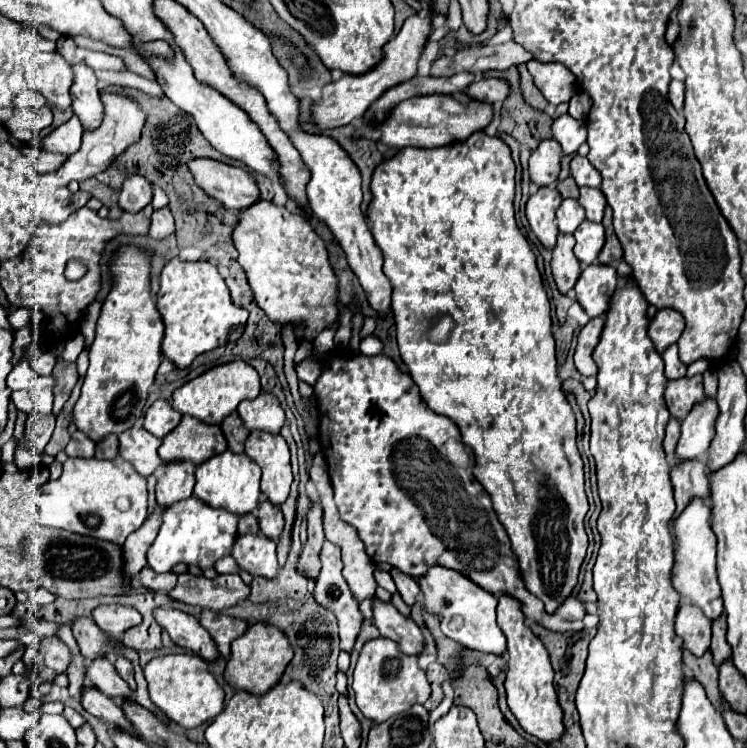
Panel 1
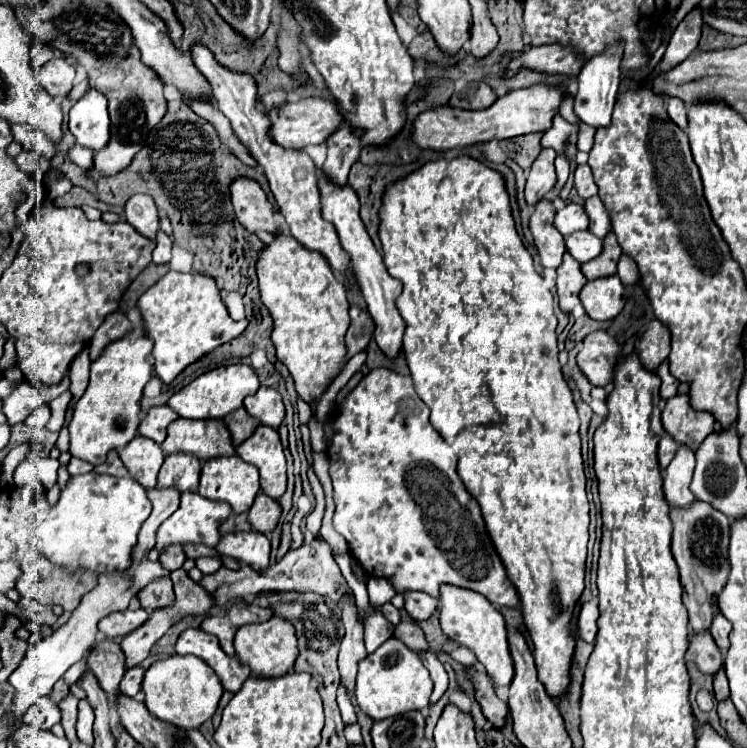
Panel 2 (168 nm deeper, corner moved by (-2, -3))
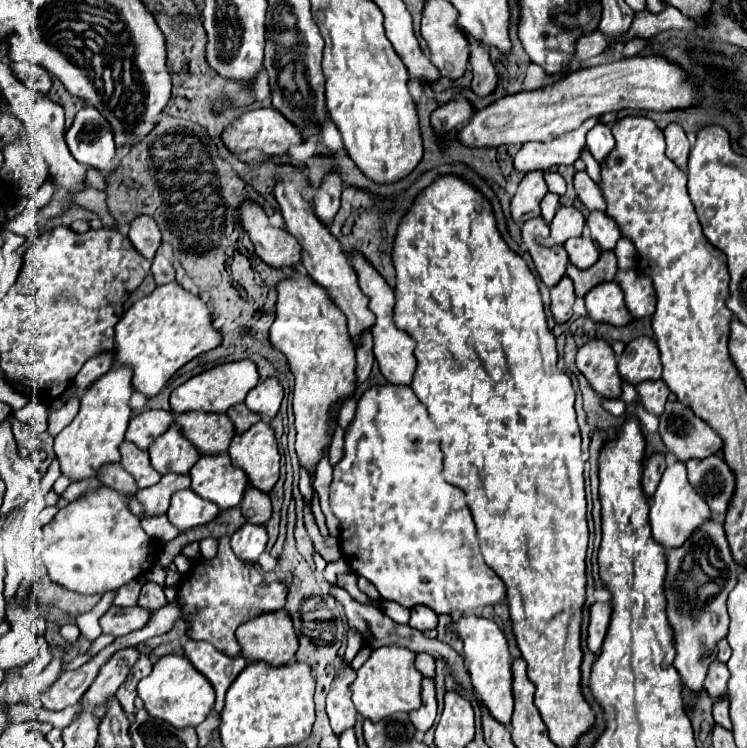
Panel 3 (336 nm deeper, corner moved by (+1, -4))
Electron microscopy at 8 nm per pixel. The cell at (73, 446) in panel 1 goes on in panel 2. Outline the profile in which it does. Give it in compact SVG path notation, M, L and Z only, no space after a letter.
M71 457L67 469L69 469L69 475L77 475L77 473L89 473L89 471L93 471L93 465L87 463L87 461L83 461L83 459Z

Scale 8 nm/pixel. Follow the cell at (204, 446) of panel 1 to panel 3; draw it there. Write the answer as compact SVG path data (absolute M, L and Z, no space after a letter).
M192 410L180 414L176 422L200 454L224 454L236 434L234 424L226 414Z

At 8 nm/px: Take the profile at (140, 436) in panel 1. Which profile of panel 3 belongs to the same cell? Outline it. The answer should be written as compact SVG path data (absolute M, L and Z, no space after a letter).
M122 442L120 444L120 454L122 454L122 468L130 472L136 478L138 488L148 488L154 486L162 476L150 466L150 456L146 450L136 448L132 442Z

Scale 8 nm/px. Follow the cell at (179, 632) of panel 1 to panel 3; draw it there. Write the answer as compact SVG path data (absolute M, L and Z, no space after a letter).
M188 640L184 644L184 652L190 658L190 662L196 666L196 670L202 672L212 682L212 688L216 690L214 710L220 714L224 708L226 690L236 680L236 676L244 670L246 660L242 656L236 658L224 656L212 644L196 642L196 640Z

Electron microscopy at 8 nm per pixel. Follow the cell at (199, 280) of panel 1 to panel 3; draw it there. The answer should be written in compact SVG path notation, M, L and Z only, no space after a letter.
M180 284L158 286L150 296L132 304L116 324L114 360L132 370L132 386L146 398L156 396L166 382L192 358L216 348L222 334L212 328L206 302L186 292Z

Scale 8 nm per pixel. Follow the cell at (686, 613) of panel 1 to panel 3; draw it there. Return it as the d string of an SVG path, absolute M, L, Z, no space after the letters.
M712 662L708 678L706 678L706 692L712 700L720 700L720 698L728 698L728 680L730 680L730 672L728 666L722 662Z

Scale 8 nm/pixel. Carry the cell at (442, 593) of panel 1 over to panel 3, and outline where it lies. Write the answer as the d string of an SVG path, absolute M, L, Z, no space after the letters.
M462 616L460 620L454 620L450 624L450 630L454 630L458 638L464 642L464 666L470 672L472 686L478 698L490 710L494 720L508 726L514 708L514 698L512 698L512 670L510 670L512 660L508 652L506 636L492 620L484 620L478 616Z

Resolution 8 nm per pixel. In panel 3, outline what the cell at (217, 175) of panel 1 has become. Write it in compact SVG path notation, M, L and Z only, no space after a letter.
M246 204L240 210L242 224L260 256L272 268L294 268L302 260L300 244L282 228L274 228L258 204Z

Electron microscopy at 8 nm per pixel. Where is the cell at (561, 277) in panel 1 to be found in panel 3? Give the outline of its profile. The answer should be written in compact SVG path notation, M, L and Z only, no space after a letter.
M564 276L550 292L550 310L556 320L556 324L564 324L572 316L572 306L574 306L574 286L568 276Z

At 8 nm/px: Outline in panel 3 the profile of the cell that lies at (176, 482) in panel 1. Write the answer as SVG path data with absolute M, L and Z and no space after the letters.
M176 422L168 428L168 432L158 436L148 446L148 454L154 470L158 470L160 474L188 474L200 458L200 452L190 440L184 438Z

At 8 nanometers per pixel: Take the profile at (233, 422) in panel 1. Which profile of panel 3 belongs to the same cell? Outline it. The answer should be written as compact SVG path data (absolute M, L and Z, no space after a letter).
M236 404L236 406L232 406L226 414L228 414L228 418L234 422L236 434L246 432L250 426L254 426L256 422L262 420L262 416L256 416L256 412L248 410L246 404Z

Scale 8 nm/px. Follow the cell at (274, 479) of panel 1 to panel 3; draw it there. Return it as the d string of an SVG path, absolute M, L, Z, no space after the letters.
M258 422L244 434L236 434L230 442L232 464L248 474L252 486L262 492L270 492L278 482L280 452L274 430L268 422Z

